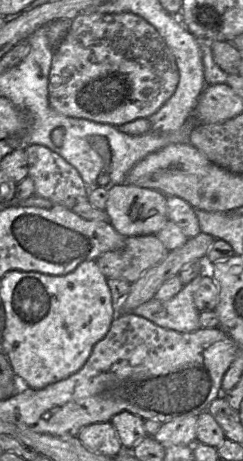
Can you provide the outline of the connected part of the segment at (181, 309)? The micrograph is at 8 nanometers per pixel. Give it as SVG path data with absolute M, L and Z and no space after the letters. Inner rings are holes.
M202 275L197 276L169 300L152 298L132 311L154 324L181 333L201 328L199 310L194 303L194 294L200 286Z

